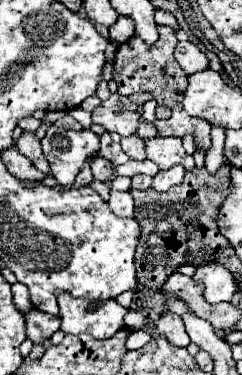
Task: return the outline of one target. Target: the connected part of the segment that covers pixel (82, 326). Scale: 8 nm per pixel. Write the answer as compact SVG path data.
M67 292L59 296L59 318L65 334L91 334L93 338L111 338L121 330L127 308L115 300L73 298Z

